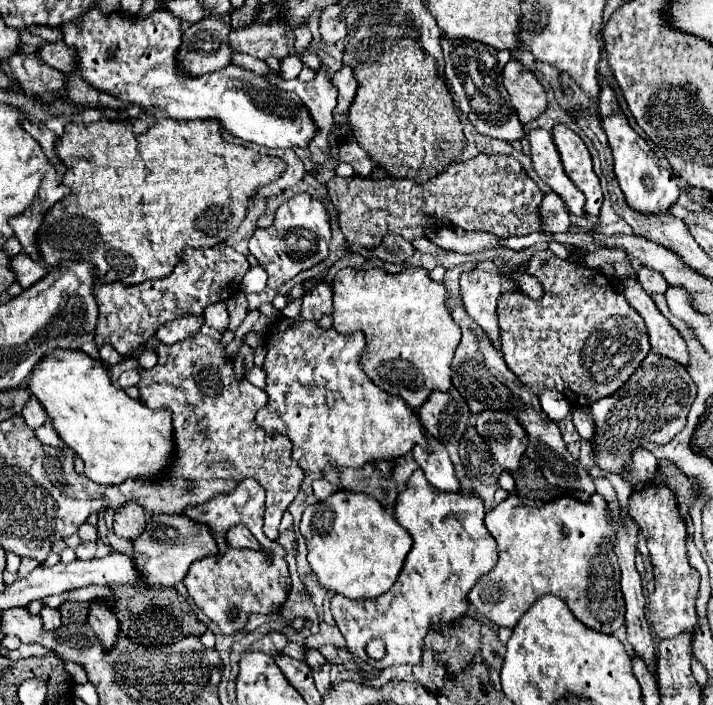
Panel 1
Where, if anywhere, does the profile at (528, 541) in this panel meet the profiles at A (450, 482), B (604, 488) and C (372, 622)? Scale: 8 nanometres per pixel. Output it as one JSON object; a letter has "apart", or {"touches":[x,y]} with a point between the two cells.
{"A":"apart","B":{"touches":[605,501]},"C":{"touches":[496,559]}}

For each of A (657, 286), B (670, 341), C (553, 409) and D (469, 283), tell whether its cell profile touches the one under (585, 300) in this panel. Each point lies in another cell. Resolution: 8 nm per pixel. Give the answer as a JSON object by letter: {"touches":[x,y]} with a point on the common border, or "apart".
{"A":"apart","B":{"touches":[640,316]},"C":{"touches":[561,393]},"D":{"touches":[497,314]}}

